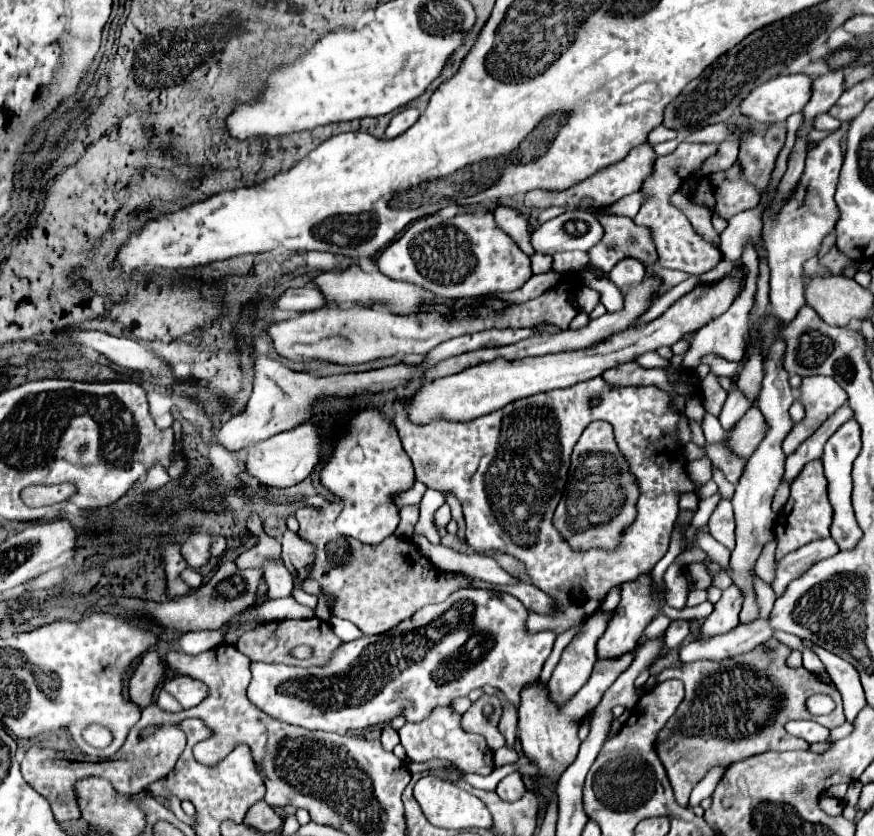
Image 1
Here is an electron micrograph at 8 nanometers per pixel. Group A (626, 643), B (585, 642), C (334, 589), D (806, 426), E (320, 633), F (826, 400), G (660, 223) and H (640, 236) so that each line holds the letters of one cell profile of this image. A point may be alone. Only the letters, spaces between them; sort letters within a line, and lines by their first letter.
A
B
C
D F
E
G
H

